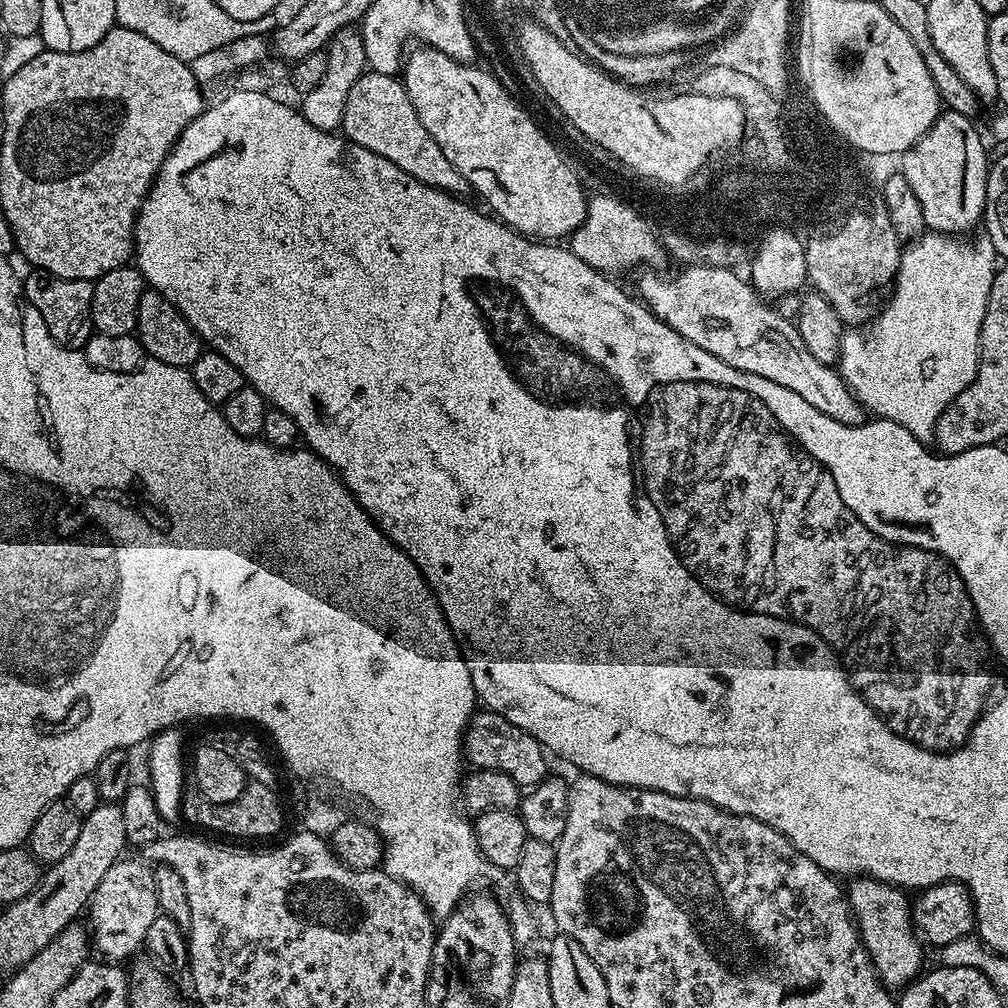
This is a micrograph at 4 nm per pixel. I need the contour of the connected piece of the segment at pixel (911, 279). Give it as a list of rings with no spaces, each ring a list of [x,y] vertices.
[[[929,231],[925,235],[916,237],[915,240],[911,241],[903,249],[900,257],[900,269],[896,271],[894,287],[891,289],[891,292],[893,291],[892,297],[889,298],[888,305],[885,308],[881,307],[879,309],[878,315],[863,331],[845,331],[844,340],[840,343],[838,371],[841,379],[848,384],[848,388],[856,396],[856,401],[864,405],[865,409],[873,417],[898,422],[898,426],[906,426],[906,430],[910,430],[910,434],[914,434],[914,438],[925,442],[933,439],[936,423],[942,414],[942,410],[946,410],[946,406],[950,406],[950,402],[954,402],[954,398],[958,398],[958,394],[962,394],[962,390],[966,390],[966,386],[970,386],[970,382],[974,382],[976,371],[980,365],[980,331],[982,330],[982,318],[986,318],[986,306],[990,298],[990,286],[994,282],[998,271],[998,257],[994,246],[990,242],[990,238],[986,234],[979,235],[973,235],[971,238],[961,238],[956,234]]]

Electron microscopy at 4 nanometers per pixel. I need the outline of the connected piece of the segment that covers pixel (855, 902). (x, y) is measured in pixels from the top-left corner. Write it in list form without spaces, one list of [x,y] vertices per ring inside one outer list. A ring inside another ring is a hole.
[[[856,878],[851,881],[852,884],[849,888],[846,888],[846,897],[848,899],[848,906],[852,909],[852,919],[856,922],[856,928],[860,932],[860,940],[864,944],[864,950],[868,953],[869,958],[872,960],[873,966],[876,968],[876,974],[880,978],[881,984],[887,986],[892,990],[900,990],[903,989],[905,984],[911,984],[913,980],[916,979],[917,976],[921,975],[922,967],[920,968],[920,963],[923,962],[924,956],[920,953],[920,948],[922,949],[921,941],[918,939],[916,935],[916,929],[912,926],[912,909],[910,907],[910,900],[901,889],[891,885],[884,884],[880,880],[870,880],[867,878]]]

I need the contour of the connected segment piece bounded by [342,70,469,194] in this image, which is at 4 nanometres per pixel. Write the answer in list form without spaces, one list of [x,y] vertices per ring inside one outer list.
[[[365,71],[358,82],[354,82],[346,98],[342,132],[358,146],[366,146],[366,150],[374,150],[374,154],[394,162],[394,166],[418,178],[418,182],[426,182],[426,186],[453,194],[469,191],[466,178],[458,174],[450,158],[442,154],[442,146],[438,146],[438,142],[434,142],[434,138],[426,131],[426,126],[422,126],[422,118],[418,118],[418,110],[414,110],[414,102],[404,88],[403,79]]]

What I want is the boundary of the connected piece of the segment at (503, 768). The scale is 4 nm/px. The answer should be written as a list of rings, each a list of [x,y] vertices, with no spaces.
[[[487,710],[477,711],[468,723],[468,729],[464,731],[464,755],[473,769],[485,768],[510,774],[510,778],[514,778],[514,782],[522,790],[541,784],[550,772],[549,753],[533,736],[514,726],[514,722],[506,722],[506,718],[502,718],[497,712]]]

